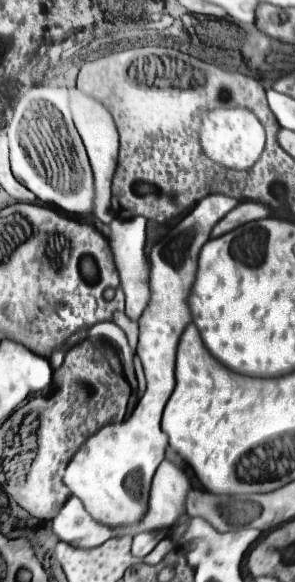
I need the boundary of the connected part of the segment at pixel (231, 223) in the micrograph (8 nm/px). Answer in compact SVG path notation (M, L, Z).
M246 201L246 203L240 203L236 205L236 209L232 209L222 221L218 221L210 233L210 237L220 237L244 223L250 223L250 221L258 221L258 219L264 219L270 215L270 209L266 205L260 205L260 203L254 203L254 201Z

